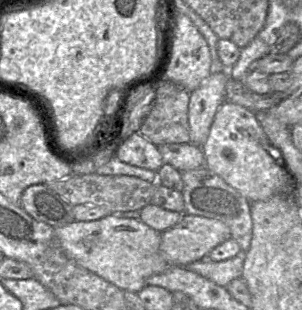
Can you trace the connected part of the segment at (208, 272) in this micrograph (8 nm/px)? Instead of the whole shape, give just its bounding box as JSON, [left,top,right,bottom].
[184,251,246,287]

